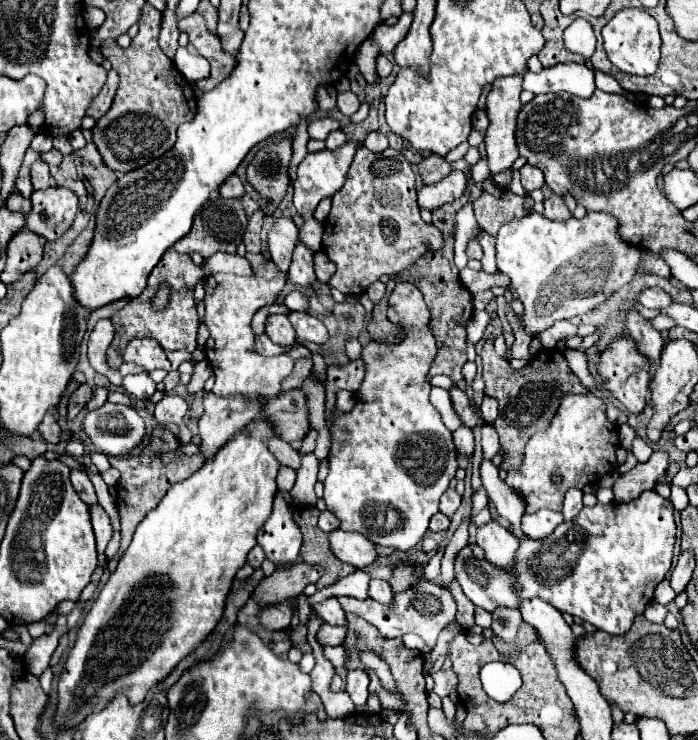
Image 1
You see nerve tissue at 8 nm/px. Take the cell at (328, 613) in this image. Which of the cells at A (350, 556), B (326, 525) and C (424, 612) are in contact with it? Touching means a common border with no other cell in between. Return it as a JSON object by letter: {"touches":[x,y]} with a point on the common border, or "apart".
{"A":"apart","B":"apart","C":{"touches":[340,605]}}

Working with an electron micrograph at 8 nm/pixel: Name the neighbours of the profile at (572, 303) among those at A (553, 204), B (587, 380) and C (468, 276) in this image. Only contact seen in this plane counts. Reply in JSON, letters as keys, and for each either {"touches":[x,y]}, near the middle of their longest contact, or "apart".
{"A":{"touches":[555,220]},"B":"apart","C":{"touches":[506,275]}}

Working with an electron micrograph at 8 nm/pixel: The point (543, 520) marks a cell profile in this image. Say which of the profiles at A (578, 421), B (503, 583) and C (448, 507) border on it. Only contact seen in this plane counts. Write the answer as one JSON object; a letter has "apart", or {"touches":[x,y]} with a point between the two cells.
{"A":{"touches":[542,508]},"B":{"touches":[546,536]},"C":"apart"}

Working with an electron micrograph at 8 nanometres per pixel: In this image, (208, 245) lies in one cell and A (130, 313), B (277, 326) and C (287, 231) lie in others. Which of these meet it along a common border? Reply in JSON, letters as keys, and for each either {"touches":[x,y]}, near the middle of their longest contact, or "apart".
{"A":{"touches":[179,251]},"B":"apart","C":"apart"}

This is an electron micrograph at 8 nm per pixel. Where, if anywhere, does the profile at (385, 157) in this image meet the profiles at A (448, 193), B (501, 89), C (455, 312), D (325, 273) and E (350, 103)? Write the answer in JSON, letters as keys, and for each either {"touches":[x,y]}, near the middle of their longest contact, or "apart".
{"A":{"touches":[416,200]},"B":"apart","C":{"touches":[427,251]},"D":{"touches":[332,261]},"E":"apart"}

